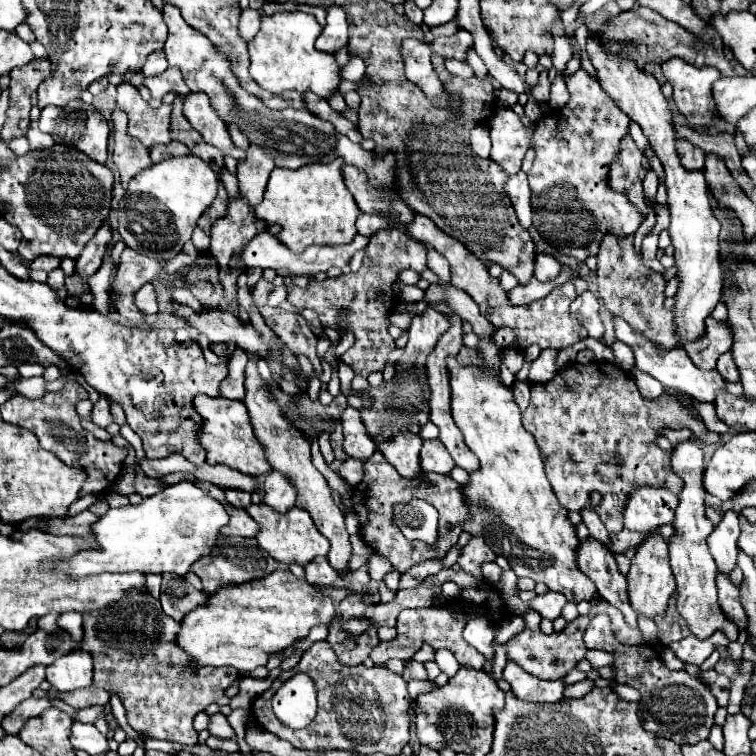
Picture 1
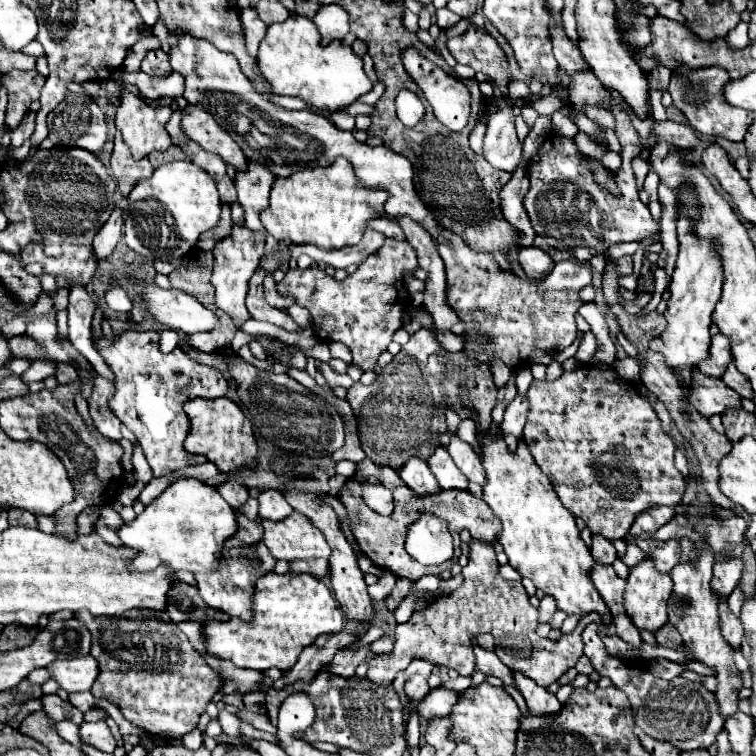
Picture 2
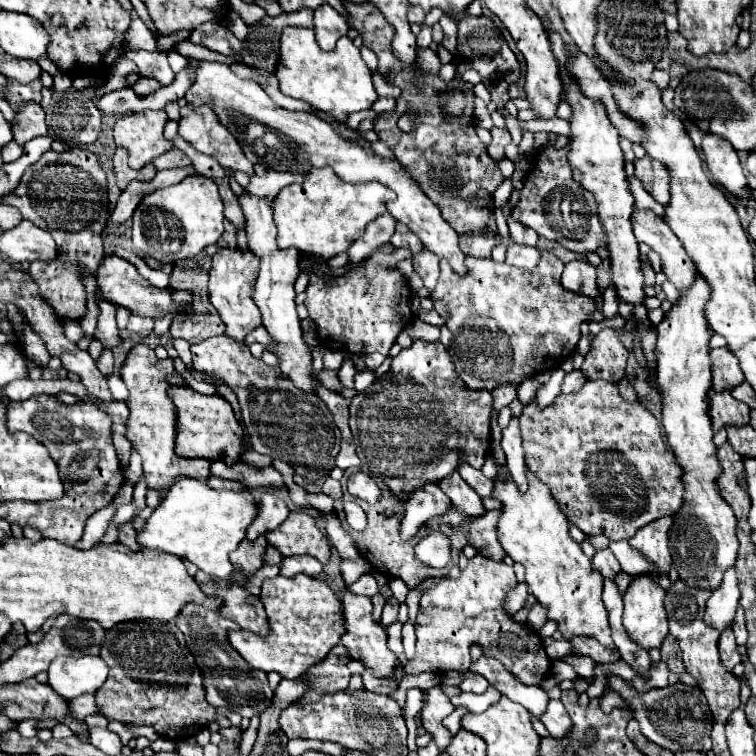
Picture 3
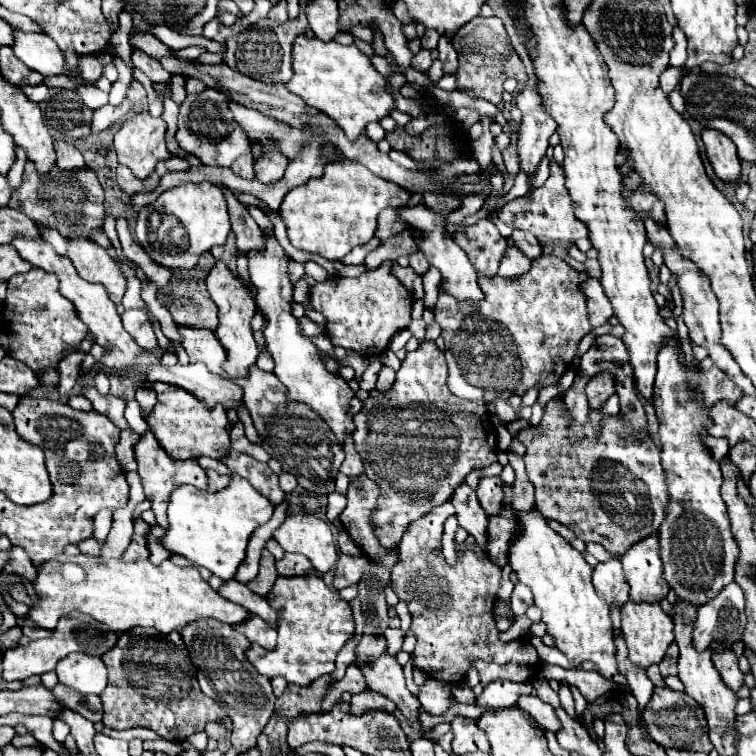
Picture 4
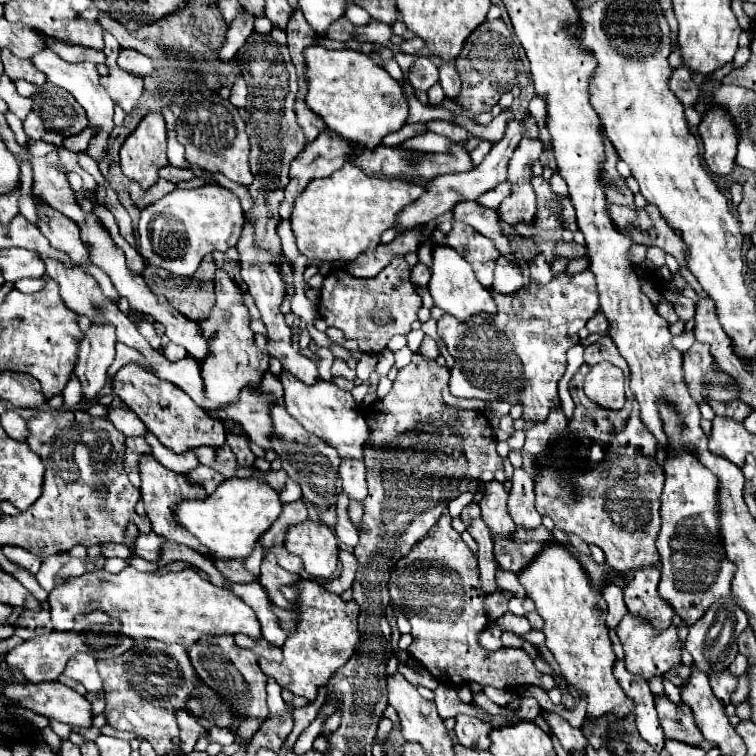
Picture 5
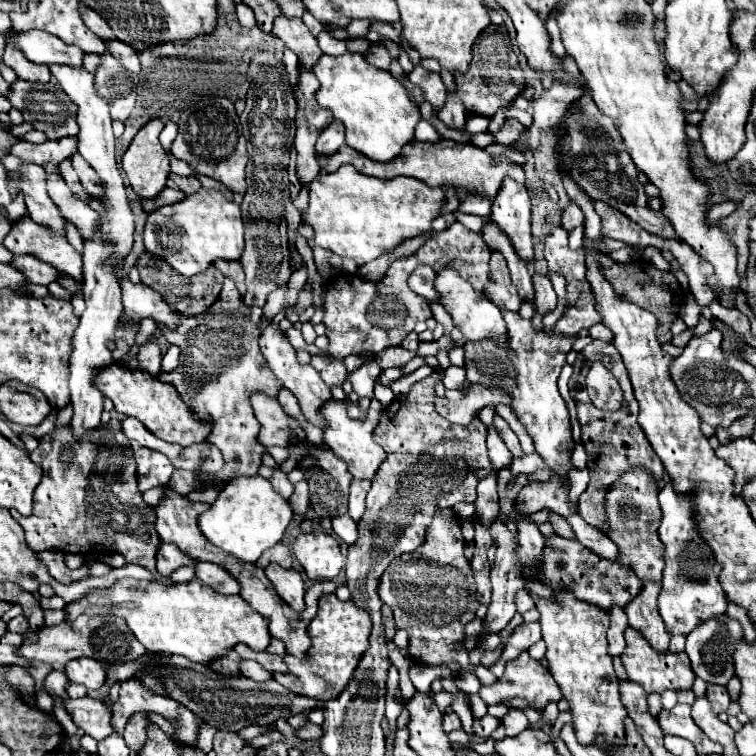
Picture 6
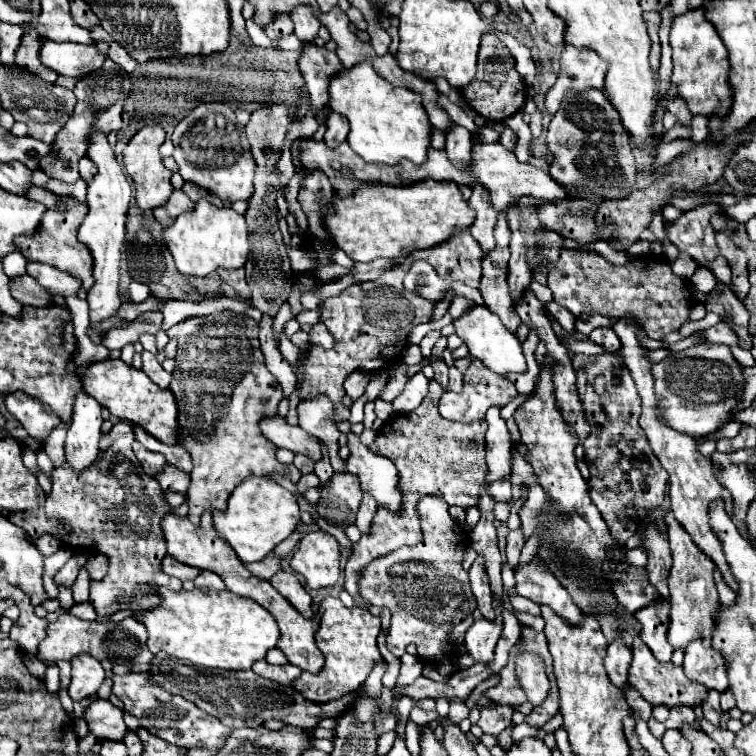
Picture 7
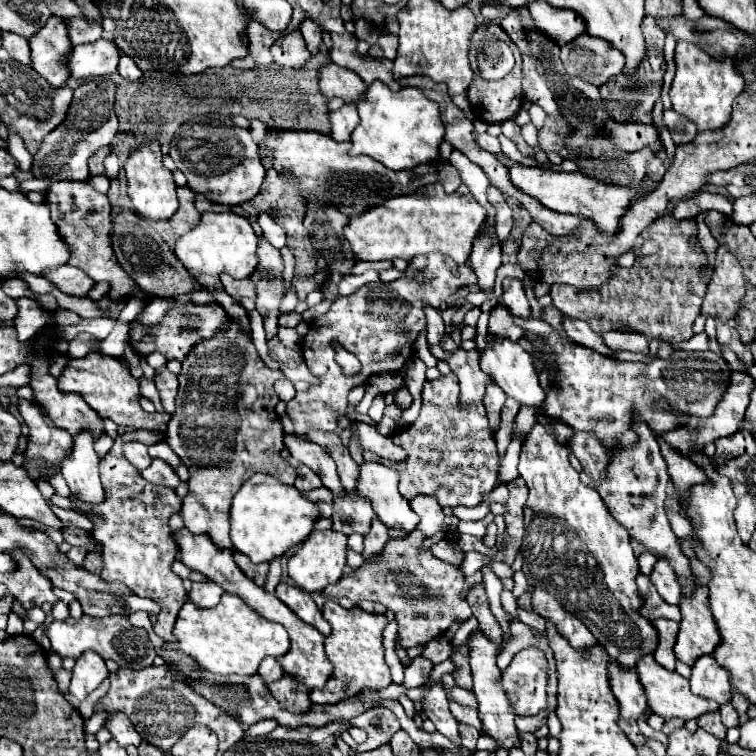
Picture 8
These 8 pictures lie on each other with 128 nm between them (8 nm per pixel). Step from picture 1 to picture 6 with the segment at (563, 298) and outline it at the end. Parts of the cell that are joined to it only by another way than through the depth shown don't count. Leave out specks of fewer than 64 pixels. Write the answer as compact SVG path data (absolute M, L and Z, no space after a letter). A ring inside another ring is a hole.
M580 292L578 300L566 306L562 318L550 330L536 330L530 320L524 320L518 312L502 312L508 328L508 348L498 348L496 344L466 342L464 348L464 370L468 384L488 384L488 388L508 388L512 392L512 408L534 440L536 452L544 458L554 474L568 478L572 470L570 452L574 448L570 434L570 416L564 398L558 392L556 380L562 366L566 364L566 354L572 350L572 344L580 330L590 328L596 322L602 322L602 316L596 312L595 297L592 292Z

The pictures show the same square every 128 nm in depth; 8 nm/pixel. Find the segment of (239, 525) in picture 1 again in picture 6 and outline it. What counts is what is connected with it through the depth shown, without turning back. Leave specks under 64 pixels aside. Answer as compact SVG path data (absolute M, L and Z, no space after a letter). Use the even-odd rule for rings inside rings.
M268 564L264 568L266 578L272 582L274 590L278 592L278 596L296 612L304 610L304 582L302 576L290 568L282 568L278 564Z

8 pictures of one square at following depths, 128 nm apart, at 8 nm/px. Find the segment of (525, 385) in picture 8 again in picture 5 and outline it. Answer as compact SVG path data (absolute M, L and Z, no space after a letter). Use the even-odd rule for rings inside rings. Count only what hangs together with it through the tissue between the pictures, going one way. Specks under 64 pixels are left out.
M436 244L432 248L432 256L434 256L434 264L432 264L432 278L430 278L428 288L430 288L430 294L432 294L438 308L456 316L458 320L466 320L478 312L490 312L490 314L496 312L496 304L494 304L490 290L486 290L476 280L472 266L454 248Z

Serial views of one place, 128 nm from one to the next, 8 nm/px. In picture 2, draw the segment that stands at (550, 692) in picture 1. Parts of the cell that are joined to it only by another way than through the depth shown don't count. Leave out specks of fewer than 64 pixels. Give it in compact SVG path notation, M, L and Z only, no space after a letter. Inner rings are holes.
M512 672L512 678L516 682L516 688L522 692L528 708L532 712L536 712L538 716L544 714L558 714L562 704L558 702L558 698L554 694L550 694L546 688L538 686L534 680L528 680L528 676L524 676L522 672Z

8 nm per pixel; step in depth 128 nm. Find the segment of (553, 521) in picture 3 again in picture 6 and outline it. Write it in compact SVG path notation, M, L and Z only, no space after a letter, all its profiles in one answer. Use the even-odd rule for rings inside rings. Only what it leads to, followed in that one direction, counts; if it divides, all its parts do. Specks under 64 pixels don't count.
M552 588L554 596L552 600L544 600L542 596L532 596L536 602L536 608L540 612L540 626L542 626L542 636L546 642L546 660L548 660L548 670L552 672L554 680L558 682L564 698L570 702L570 710L574 716L574 730L576 738L580 744L594 744L596 734L604 734L608 744L624 744L624 718L628 716L628 710L624 708L618 692L618 678L612 668L612 656L608 654L608 640L606 640L606 630L608 630L608 614L604 608L588 604L584 600L578 600L572 592L566 588Z

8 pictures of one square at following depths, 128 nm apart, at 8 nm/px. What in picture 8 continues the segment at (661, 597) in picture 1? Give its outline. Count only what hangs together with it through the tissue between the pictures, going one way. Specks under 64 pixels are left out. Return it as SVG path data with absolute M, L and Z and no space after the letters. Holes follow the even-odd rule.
M652 654L644 656L644 660L640 660L640 664L636 664L636 670L638 670L638 678L640 678L640 684L644 686L644 692L646 692L646 698L648 698L648 706L652 708L654 714L662 716L662 718L684 718L684 720L690 720L690 718L698 718L700 714L704 712L710 712L710 710L718 710L720 704L716 704L714 700L702 700L700 696L692 696L690 688L688 688L688 680L684 676L680 676L678 672L670 672L666 668L662 668Z

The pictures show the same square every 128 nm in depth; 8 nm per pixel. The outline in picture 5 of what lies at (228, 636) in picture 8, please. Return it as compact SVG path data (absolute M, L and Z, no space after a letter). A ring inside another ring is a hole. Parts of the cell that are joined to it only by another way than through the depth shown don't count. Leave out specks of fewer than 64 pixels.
M134 566L124 568L118 574L106 570L92 570L76 578L64 580L48 594L50 620L54 630L72 630L76 614L100 610L112 620L118 620L122 634L140 638L156 638L166 644L178 642L190 648L202 634L238 634L244 632L250 638L260 638L260 622L250 606L228 590L204 580L192 568L182 572L140 572ZM268 680L268 706L270 706L270 712L286 712L286 706L284 706L284 700L280 696L280 686L276 684L276 680Z

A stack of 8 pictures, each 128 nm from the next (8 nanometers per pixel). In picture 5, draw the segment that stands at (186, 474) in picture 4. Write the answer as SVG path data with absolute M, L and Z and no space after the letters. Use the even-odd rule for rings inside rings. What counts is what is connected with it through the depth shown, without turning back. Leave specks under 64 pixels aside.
M142 454L140 458L140 476L142 476L142 502L146 506L146 514L152 522L152 530L168 540L174 540L178 544L186 544L194 550L200 550L200 544L194 536L190 536L190 532L184 532L172 518L172 506L176 502L180 502L182 498L206 498L208 494L204 492L204 488L200 488L200 484L192 484L188 480L186 474L178 474L168 470L166 466L162 466L152 454Z

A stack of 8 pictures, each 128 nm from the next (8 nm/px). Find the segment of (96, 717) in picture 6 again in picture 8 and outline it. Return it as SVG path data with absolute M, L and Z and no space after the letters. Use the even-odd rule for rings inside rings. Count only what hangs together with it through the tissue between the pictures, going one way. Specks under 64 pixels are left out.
M106 712L106 714L108 714L108 720L104 722L104 728L112 734L112 738L116 742L120 742L122 746L128 746L128 744L138 746L142 742L140 734L136 732L136 728L128 720L128 716L124 716L122 712Z

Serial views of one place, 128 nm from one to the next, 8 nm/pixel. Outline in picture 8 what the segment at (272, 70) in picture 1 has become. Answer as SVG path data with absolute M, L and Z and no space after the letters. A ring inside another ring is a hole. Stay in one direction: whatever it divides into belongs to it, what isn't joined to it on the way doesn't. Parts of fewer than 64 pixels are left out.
M374 80L364 98L354 100L358 106L360 124L352 132L352 156L370 156L390 170L408 170L418 164L438 160L438 144L444 136L438 106L428 100L418 88L390 90L380 80Z

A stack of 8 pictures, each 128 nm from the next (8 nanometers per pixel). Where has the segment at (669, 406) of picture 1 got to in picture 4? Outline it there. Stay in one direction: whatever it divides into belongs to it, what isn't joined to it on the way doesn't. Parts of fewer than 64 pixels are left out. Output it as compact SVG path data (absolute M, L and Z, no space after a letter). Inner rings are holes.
M602 372L600 376L594 376L586 384L586 396L588 396L588 408L590 412L600 410L604 402L614 394L614 376L610 372ZM556 396L546 404L542 422L522 428L518 440L526 446L524 462L528 478L536 488L536 508L546 518L572 528L580 540L598 542L608 552L620 556L664 522L668 484L660 448L652 442L652 436L634 440L626 432L624 416L606 416L602 430L596 432L590 420L582 426L576 424L568 416L562 396Z

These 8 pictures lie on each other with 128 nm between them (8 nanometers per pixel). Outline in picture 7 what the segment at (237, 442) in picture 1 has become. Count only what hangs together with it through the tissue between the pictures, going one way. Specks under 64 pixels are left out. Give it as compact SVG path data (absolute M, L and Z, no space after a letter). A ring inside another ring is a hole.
M104 360L104 362L92 364L80 380L82 380L84 392L88 392L102 406L106 406L112 416L120 420L130 420L132 424L142 426L148 434L152 434L164 444L180 442L180 430L176 424L178 406L176 406L176 398L172 390L158 388L142 370L136 370L124 364L122 360Z

